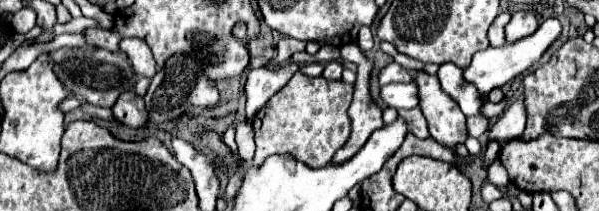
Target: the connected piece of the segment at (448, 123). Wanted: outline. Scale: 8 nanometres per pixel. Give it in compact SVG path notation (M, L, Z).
M417 71L413 83L417 85L419 109L429 123L431 137L455 149L457 143L463 143L467 139L465 117L459 105L455 105L455 101L451 101L451 97L443 93L437 75Z

